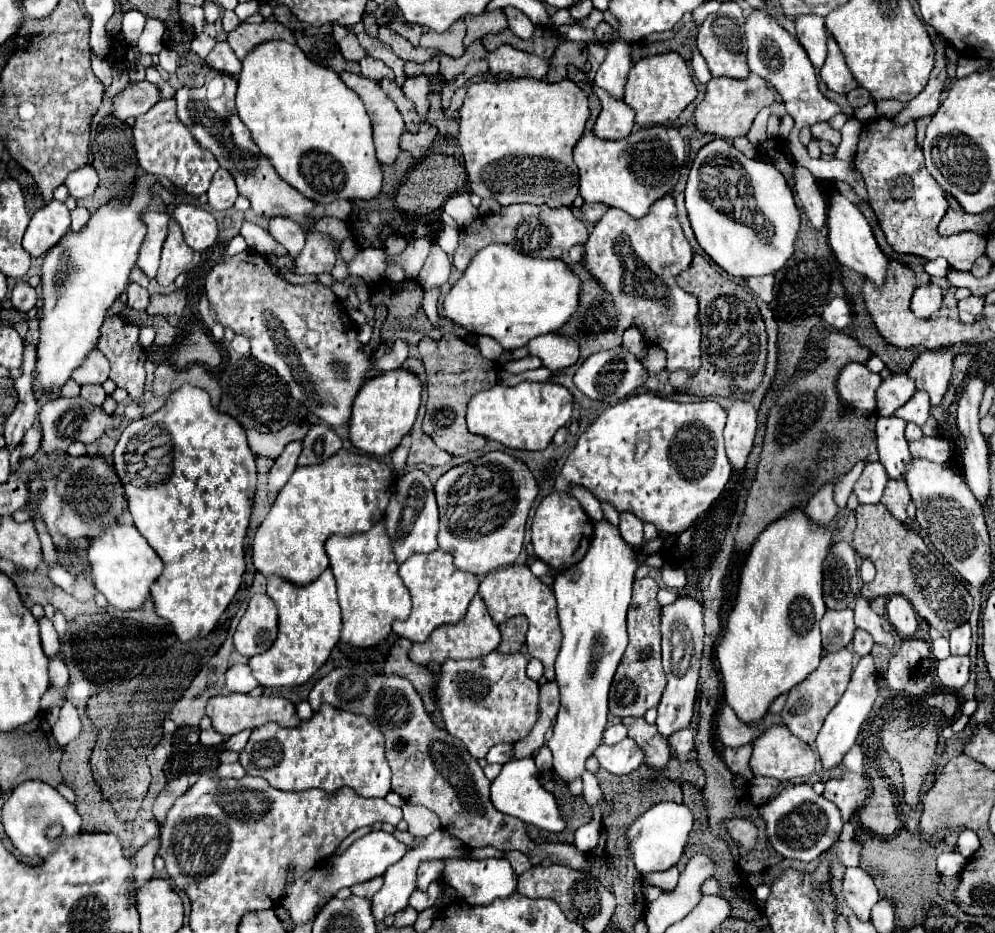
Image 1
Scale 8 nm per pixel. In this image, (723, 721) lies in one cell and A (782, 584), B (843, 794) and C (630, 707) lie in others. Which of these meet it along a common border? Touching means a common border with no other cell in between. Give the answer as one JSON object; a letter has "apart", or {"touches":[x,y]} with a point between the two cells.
{"A":{"touches":[743,721]},"B":"apart","C":"apart"}

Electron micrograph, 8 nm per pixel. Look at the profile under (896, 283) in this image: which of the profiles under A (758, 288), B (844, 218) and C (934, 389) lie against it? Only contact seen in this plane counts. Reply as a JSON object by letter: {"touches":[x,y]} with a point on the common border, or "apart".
{"A":"apart","B":{"touches":[884,279]},"C":{"touches":[939,348]}}

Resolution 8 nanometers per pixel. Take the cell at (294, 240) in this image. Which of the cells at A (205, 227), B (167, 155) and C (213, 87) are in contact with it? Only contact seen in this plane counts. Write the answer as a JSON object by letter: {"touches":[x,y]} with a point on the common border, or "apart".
{"A":"apart","B":"apart","C":{"touches":[287,217]}}

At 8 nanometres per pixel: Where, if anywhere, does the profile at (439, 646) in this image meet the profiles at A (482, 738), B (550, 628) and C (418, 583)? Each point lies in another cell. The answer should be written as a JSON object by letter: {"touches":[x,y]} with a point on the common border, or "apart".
{"A":{"touches":[468,658]},"B":{"touches":[487,608]},"C":{"touches":[448,623]}}

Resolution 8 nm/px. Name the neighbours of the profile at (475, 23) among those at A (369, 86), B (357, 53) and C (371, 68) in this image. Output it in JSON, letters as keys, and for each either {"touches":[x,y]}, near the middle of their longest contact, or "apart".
{"A":"apart","B":"apart","C":"apart"}

